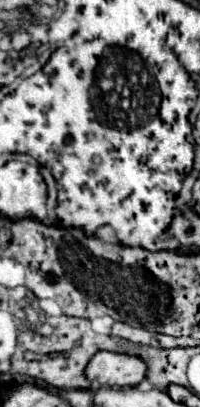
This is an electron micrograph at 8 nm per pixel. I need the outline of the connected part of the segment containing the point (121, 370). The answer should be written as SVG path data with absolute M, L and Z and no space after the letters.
M98 351L86 365L86 379L104 387L134 387L146 377L146 365L138 357Z

